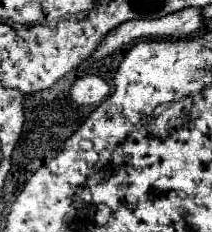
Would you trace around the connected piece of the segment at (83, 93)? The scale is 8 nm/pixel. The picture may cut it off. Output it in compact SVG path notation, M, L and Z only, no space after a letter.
M82 76L78 78L72 88L70 88L70 96L76 104L100 104L102 100L106 100L110 94L110 86L100 78L100 76Z

